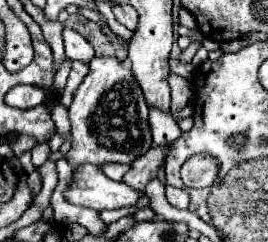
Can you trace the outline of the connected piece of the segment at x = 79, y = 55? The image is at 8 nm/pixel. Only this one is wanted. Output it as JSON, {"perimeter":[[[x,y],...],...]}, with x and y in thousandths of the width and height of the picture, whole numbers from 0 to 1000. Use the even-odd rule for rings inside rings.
{"perimeter":[[[243,116],[235,124],[235,165],[243,165],[243,223],[250,223],[257,248],[332,256],[354,231],[347,190],[287,124]]]}

